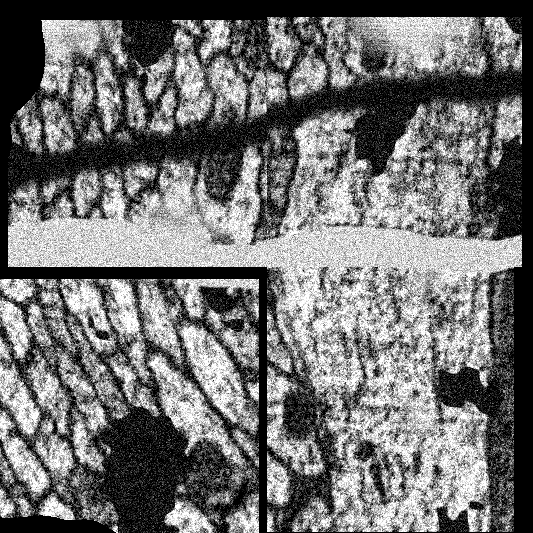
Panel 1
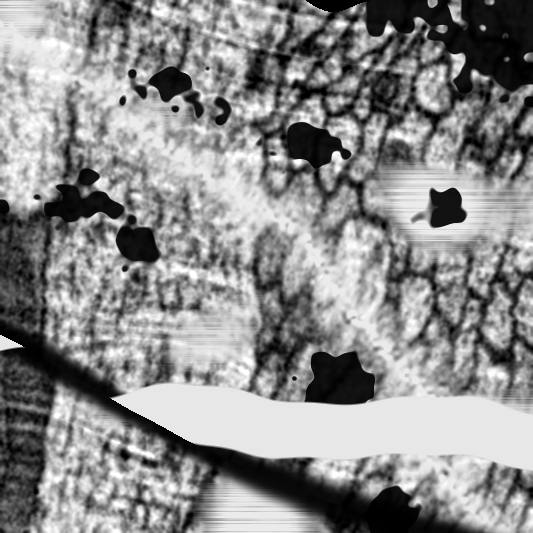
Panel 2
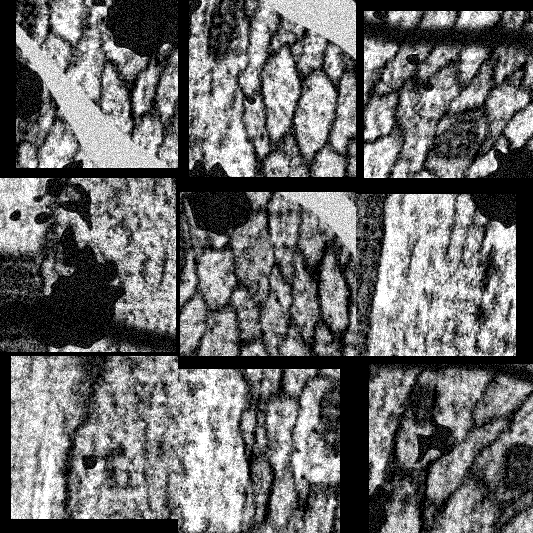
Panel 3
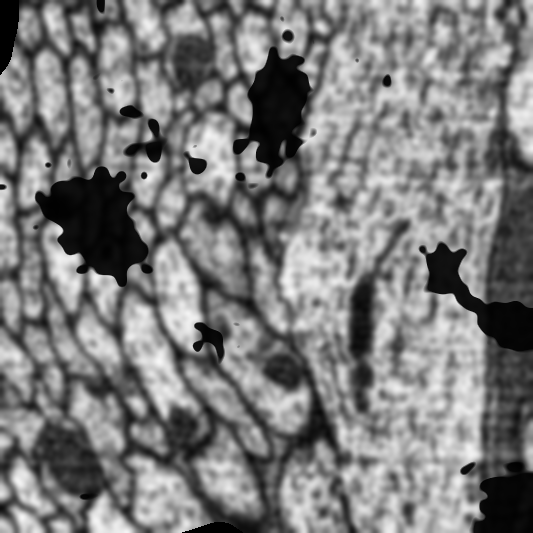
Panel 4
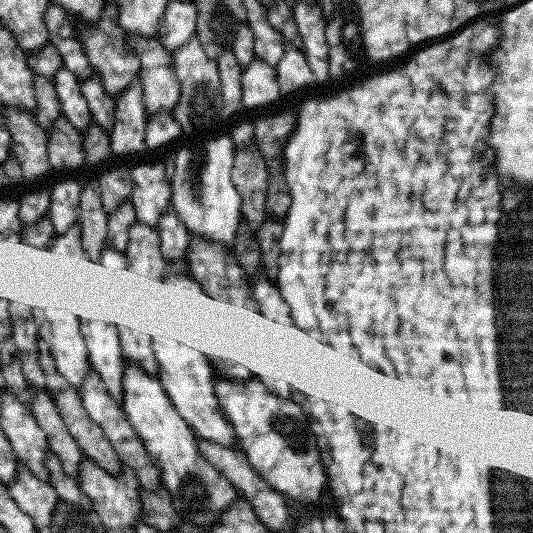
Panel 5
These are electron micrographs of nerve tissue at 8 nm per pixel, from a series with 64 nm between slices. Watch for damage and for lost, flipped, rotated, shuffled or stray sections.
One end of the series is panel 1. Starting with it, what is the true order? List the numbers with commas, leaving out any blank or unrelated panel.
1, 3, 5, 2, 4

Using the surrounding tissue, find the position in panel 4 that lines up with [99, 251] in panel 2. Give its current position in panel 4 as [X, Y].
[450, 194]

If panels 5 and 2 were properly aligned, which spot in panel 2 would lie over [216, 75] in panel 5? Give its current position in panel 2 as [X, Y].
[386, 142]

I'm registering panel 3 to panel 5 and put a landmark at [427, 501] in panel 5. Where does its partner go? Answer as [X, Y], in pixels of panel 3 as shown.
[441, 277]

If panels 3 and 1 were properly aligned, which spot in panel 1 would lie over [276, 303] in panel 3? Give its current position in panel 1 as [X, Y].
[114, 181]

